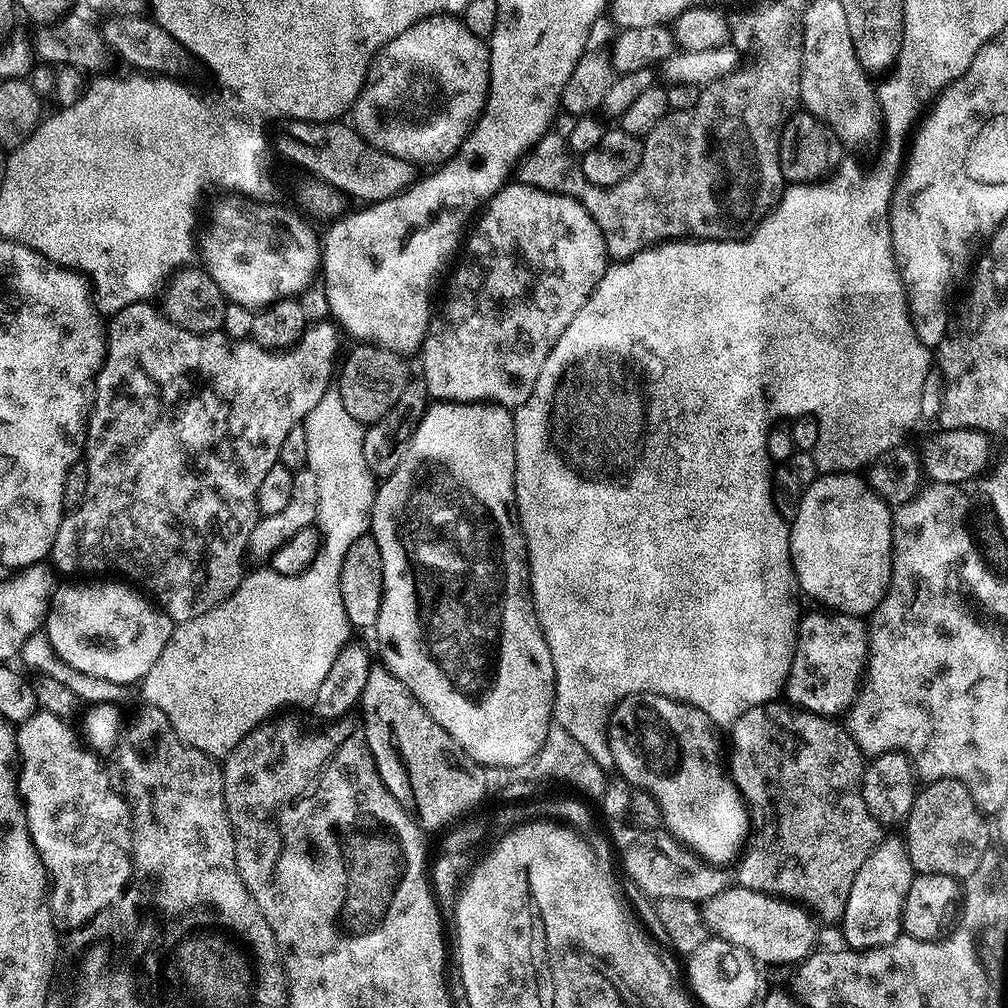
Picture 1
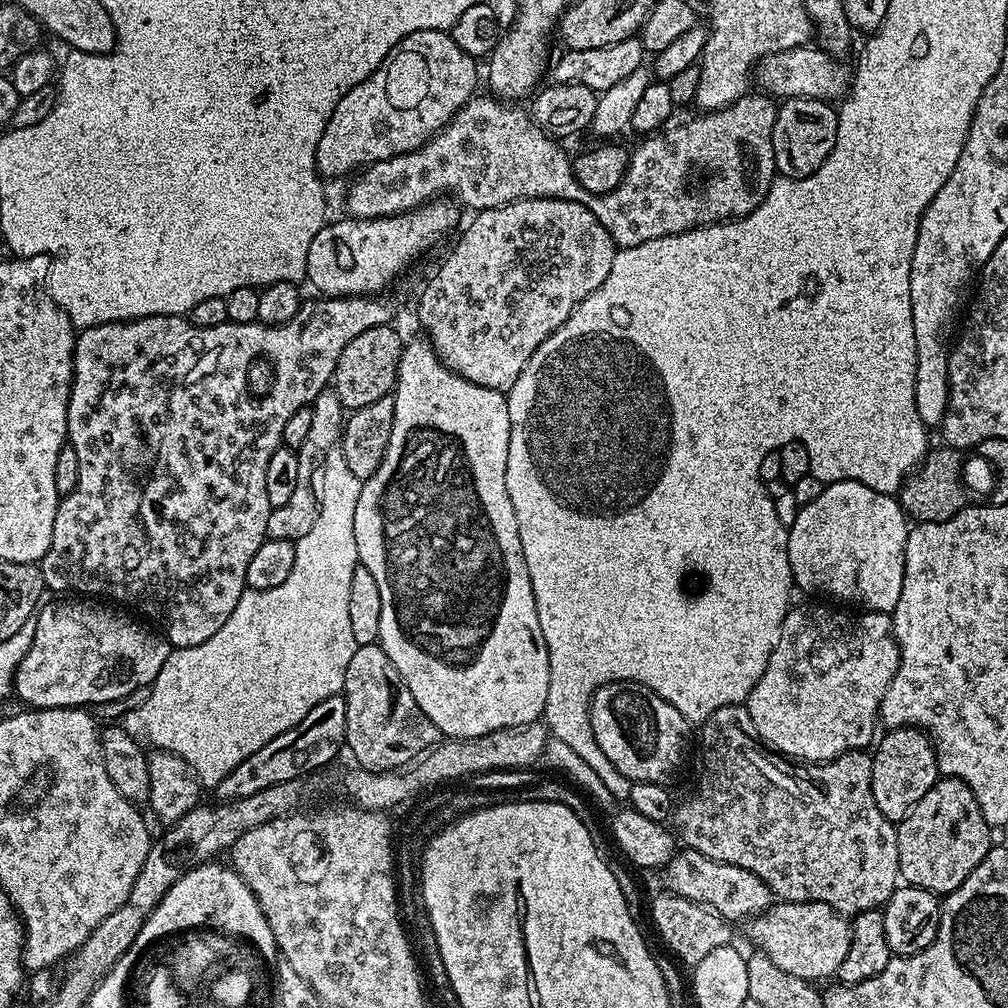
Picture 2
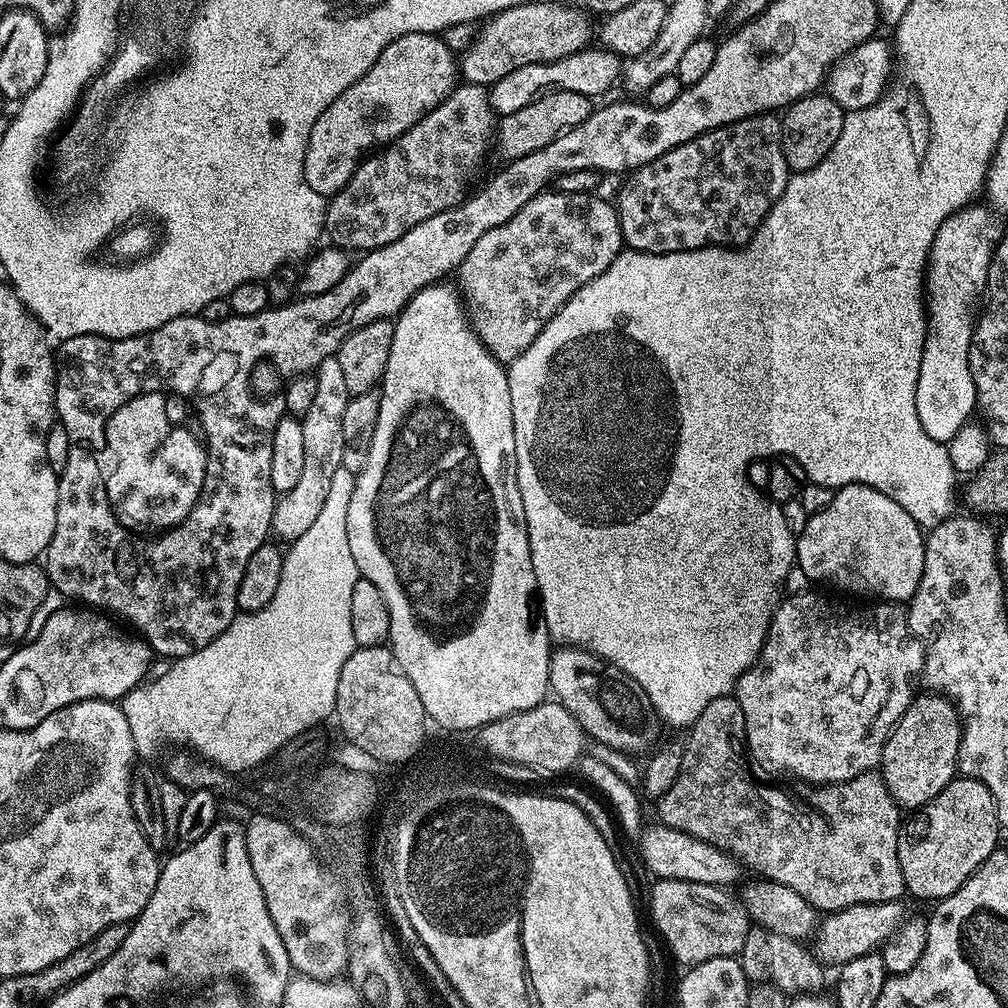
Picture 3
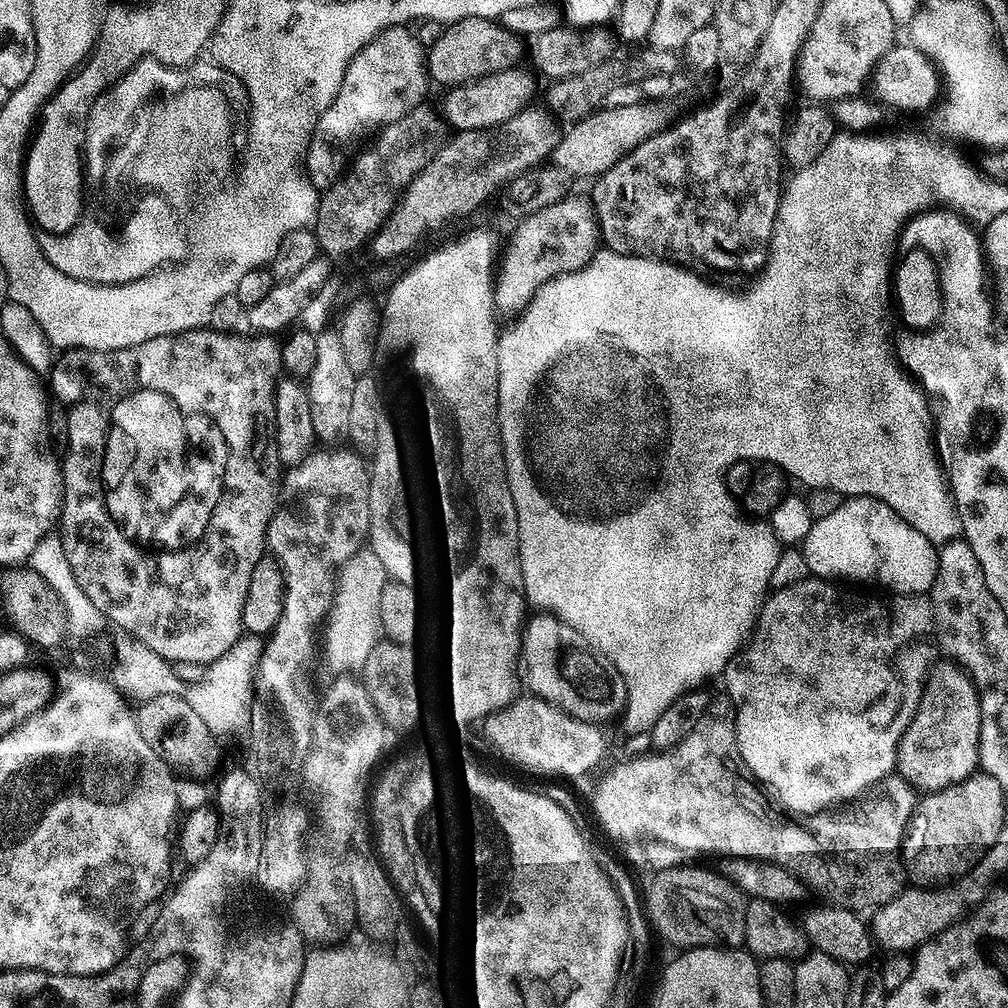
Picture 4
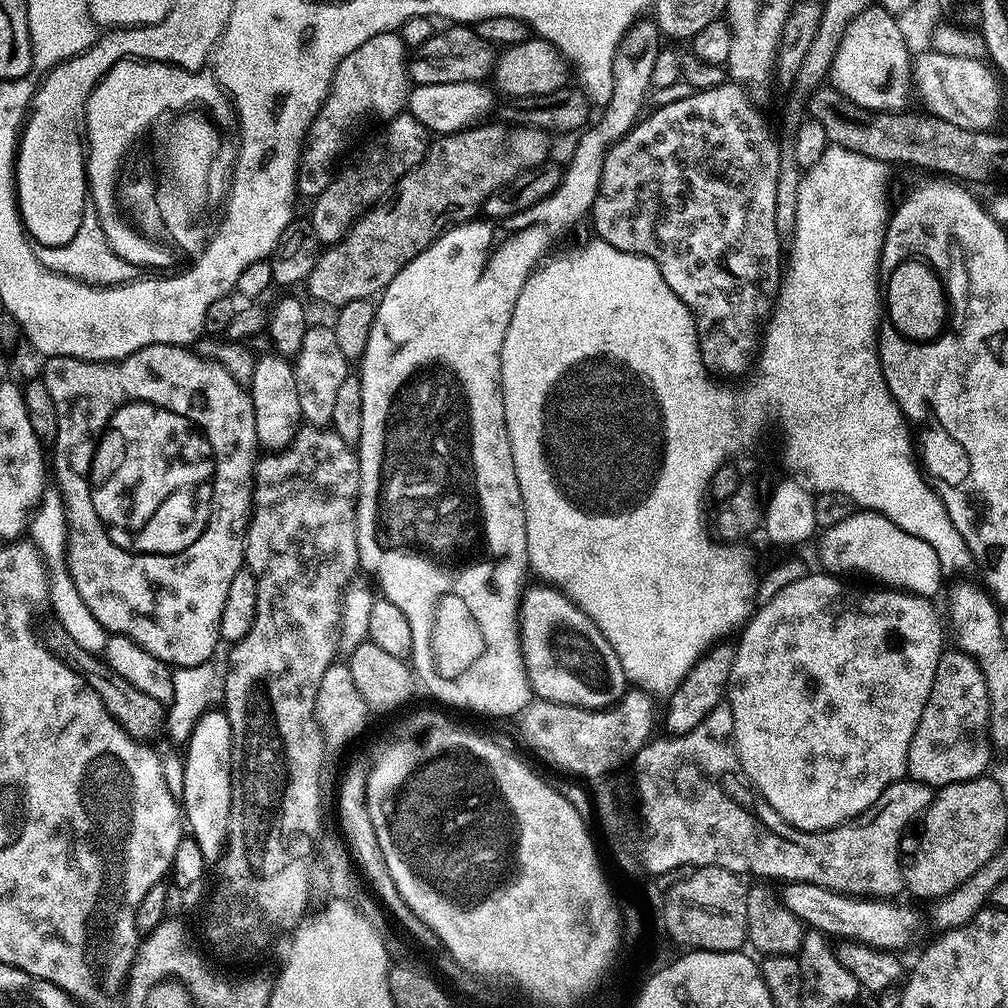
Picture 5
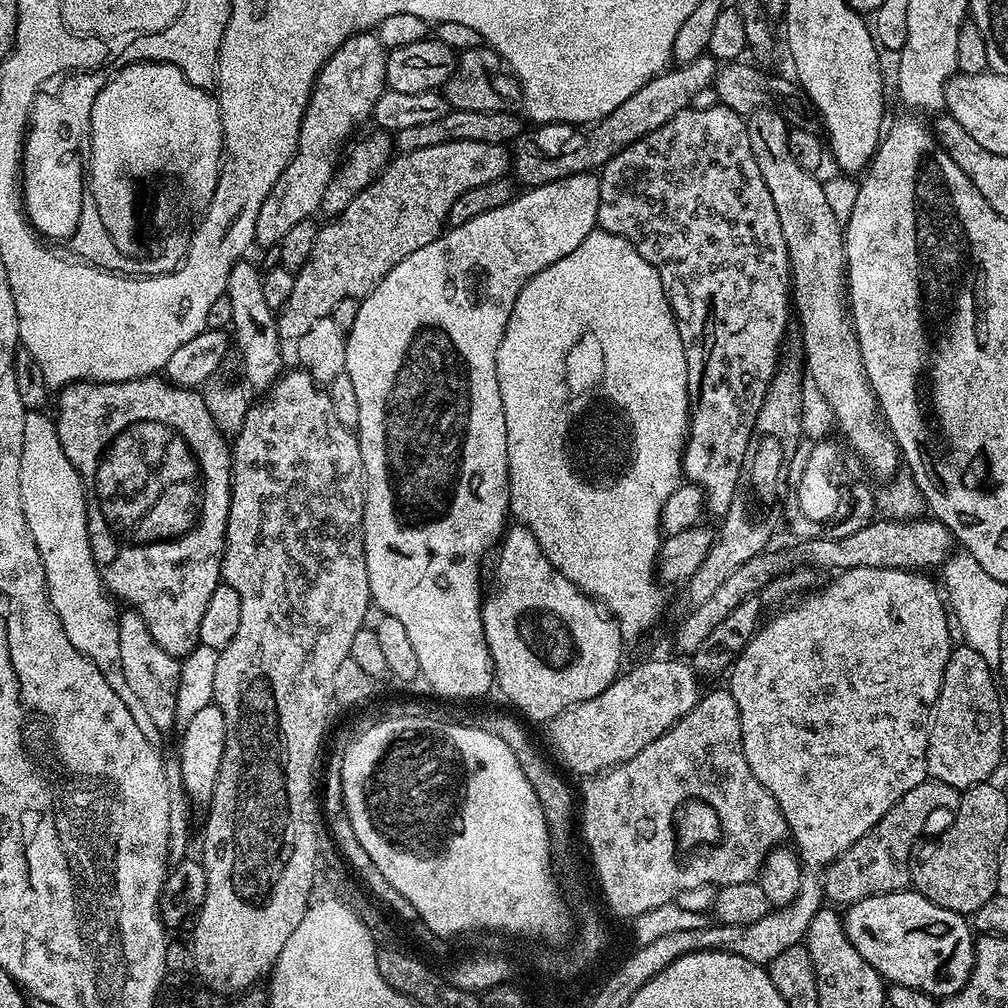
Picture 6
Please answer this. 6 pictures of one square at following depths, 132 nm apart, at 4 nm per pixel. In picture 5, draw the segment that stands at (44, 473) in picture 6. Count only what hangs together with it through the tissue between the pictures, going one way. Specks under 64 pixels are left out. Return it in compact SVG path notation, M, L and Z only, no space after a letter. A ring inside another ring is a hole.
M56 486L45 487L30 517L30 539L36 545L40 555L44 557L44 567L48 569L48 598L52 604L52 612L71 643L94 652L103 653L110 637L109 632L90 614L86 602L82 602L82 594L78 594L78 586L74 586L74 578L68 573L68 509L64 506L64 495Z

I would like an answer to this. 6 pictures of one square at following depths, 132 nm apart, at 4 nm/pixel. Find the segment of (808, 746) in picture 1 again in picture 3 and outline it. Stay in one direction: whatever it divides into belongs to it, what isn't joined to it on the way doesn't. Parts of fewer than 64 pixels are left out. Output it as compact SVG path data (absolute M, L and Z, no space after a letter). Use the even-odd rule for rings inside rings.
M729 694L714 698L714 702L710 702L710 706L706 706L706 710L702 710L702 714L698 714L698 718L692 723L687 736L688 745L683 745L682 748L684 757L678 774L678 782L674 782L674 786L670 786L670 790L658 802L658 808L660 808L660 813L658 814L659 823L665 824L666 821L672 820L672 828L674 830L682 830L694 838L702 838L702 842L710 842L714 846L718 846L723 852L728 852L736 857L745 869L753 868L757 877L773 880L774 882L782 882L782 886L790 886L790 890L802 894L802 898L806 898L806 902L810 902L813 908L824 914L838 912L858 903L896 902L901 899L900 895L902 897L905 895L906 889L902 878L902 866L898 866L898 838L902 827L902 812L894 802L890 790L886 790L886 782L880 777L879 771L863 772L841 784L826 784L813 787L811 789L812 809L808 809L806 805L799 804L796 800L791 800L782 789L771 788L768 784L759 784L752 777L752 772L748 769L750 756L746 751L742 706L736 701L735 695Z

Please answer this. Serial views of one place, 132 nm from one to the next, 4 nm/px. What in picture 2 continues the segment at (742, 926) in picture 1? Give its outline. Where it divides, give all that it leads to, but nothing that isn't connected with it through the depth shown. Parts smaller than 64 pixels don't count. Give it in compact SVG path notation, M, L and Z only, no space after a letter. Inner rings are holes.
M777 901L766 911L753 917L748 923L748 936L762 952L767 954L776 966L788 974L802 978L809 982L821 982L820 980L833 977L842 964L848 948L850 948L852 928L849 919L840 912L836 912L828 903L796 901Z

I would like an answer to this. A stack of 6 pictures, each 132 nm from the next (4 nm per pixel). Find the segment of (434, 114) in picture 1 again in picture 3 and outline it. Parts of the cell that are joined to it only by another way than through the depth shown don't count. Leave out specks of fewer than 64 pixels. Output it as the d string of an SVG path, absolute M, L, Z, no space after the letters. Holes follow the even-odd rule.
M415 32L414 34L402 34L390 46L382 50L378 62L354 82L322 114L318 114L318 122L314 122L314 130L310 130L310 142L304 151L304 177L314 190L314 194L322 194L330 198L336 192L350 182L356 167L360 165L361 160L369 155L371 148L375 150L383 149L385 146L397 140L400 136L410 130L423 116L430 110L434 110L445 98L447 98L452 89L458 83L458 60L452 51L447 48L443 39L439 35L431 32Z

